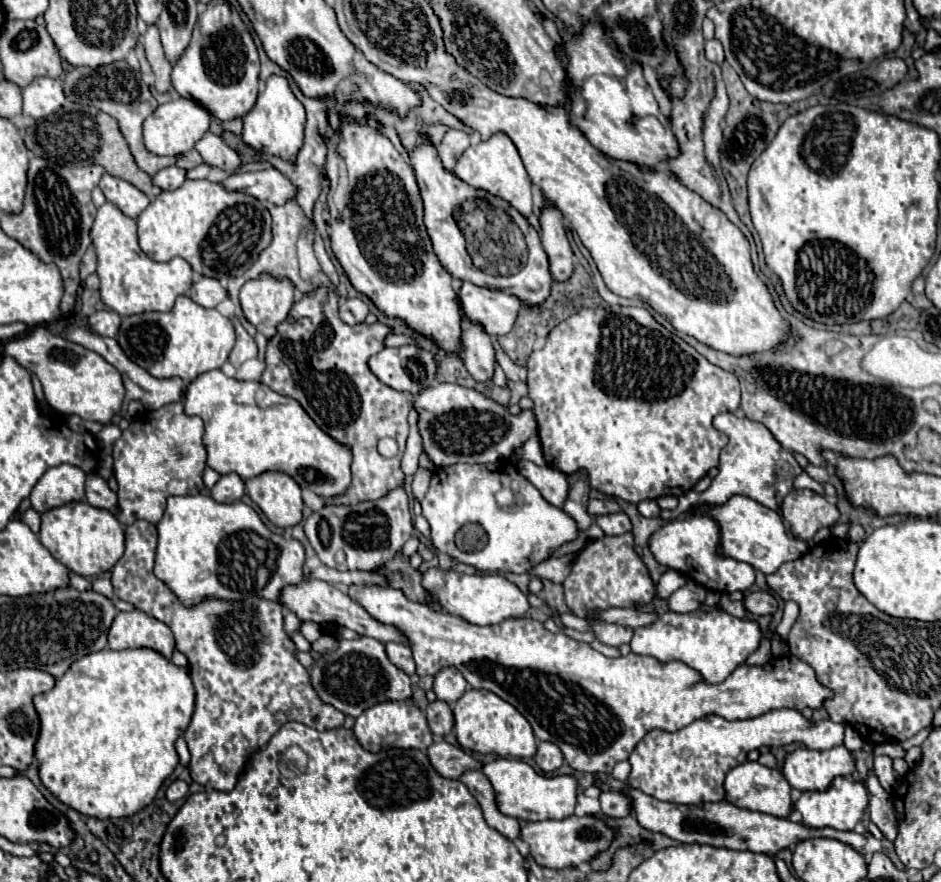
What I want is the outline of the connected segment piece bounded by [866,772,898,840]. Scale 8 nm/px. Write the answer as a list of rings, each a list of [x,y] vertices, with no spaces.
[[[868,772],[866,786],[868,786],[870,794],[872,794],[870,820],[884,832],[884,836],[888,840],[894,840],[896,838],[896,830],[898,830],[898,820],[896,820],[896,812],[894,812],[894,806],[892,806],[892,800],[884,792],[884,788],[878,784],[878,778],[876,778],[874,772]]]

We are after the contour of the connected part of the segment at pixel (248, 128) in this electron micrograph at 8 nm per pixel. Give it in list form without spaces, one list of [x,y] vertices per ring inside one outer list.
[[[272,74],[266,80],[264,90],[258,94],[256,104],[242,120],[244,120],[244,130],[242,130],[244,142],[260,152],[266,152],[272,156],[282,156],[284,160],[294,160],[298,150],[302,148],[306,112],[304,112],[302,102],[292,94],[290,84],[284,76]]]

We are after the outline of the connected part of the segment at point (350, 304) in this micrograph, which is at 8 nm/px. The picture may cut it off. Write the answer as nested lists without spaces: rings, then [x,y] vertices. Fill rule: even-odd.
[[[346,298],[342,304],[340,304],[340,318],[346,322],[346,324],[358,324],[358,322],[364,322],[364,318],[368,316],[368,306],[360,300],[360,298]]]

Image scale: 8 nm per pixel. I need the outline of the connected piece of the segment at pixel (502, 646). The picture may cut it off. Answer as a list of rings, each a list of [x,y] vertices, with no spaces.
[[[352,584],[348,588],[348,594],[352,600],[362,604],[372,618],[384,624],[394,624],[404,632],[414,652],[418,676],[426,676],[426,674],[434,676],[446,666],[456,666],[472,688],[490,690],[500,698],[504,698],[506,702],[510,702],[530,722],[534,734],[540,740],[554,742],[562,750],[566,762],[574,770],[582,770],[582,772],[610,774],[616,762],[628,760],[636,744],[650,730],[676,732],[692,724],[694,720],[710,714],[722,716],[726,720],[744,720],[780,708],[802,710],[808,706],[814,710],[814,708],[822,708],[822,702],[826,698],[832,698],[832,690],[828,690],[816,680],[814,670],[792,654],[782,658],[772,658],[762,666],[742,664],[724,682],[706,684],[702,676],[690,666],[686,666],[684,662],[676,662],[676,660],[660,662],[652,656],[632,654],[632,652],[628,656],[608,658],[598,650],[594,650],[590,644],[578,642],[562,632],[556,634],[548,632],[540,622],[530,618],[512,618],[494,626],[476,626],[464,622],[464,618],[460,616],[448,614],[444,610],[432,610],[426,604],[412,602],[396,588]]]

